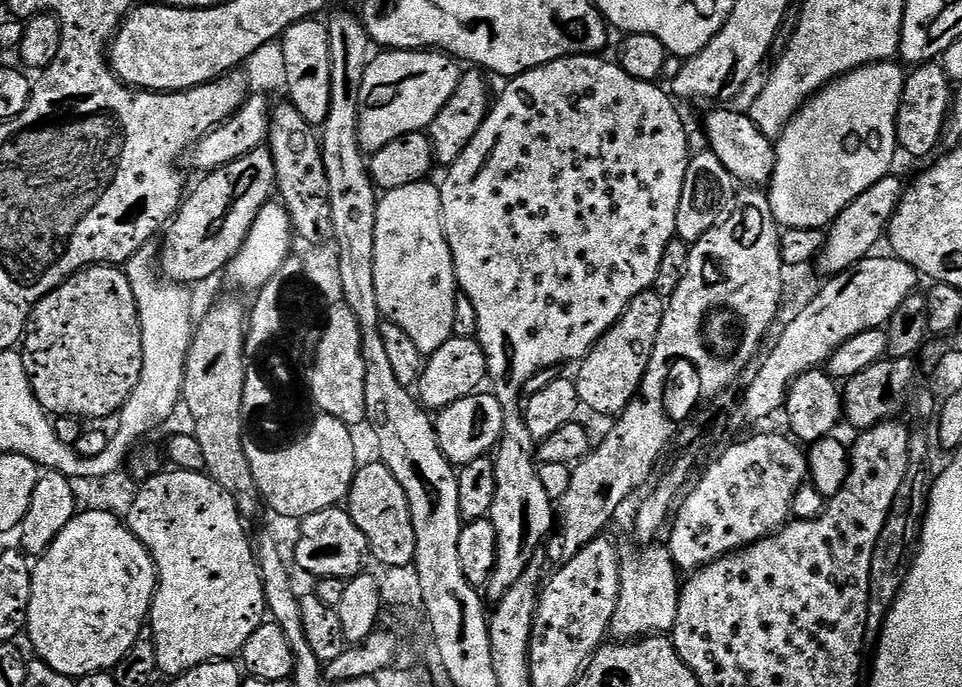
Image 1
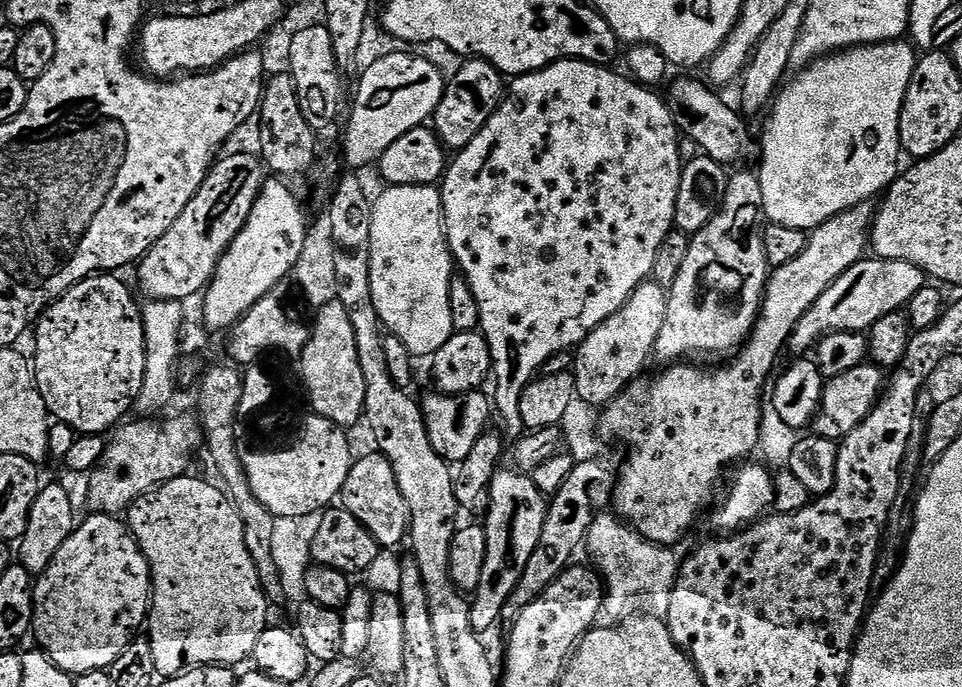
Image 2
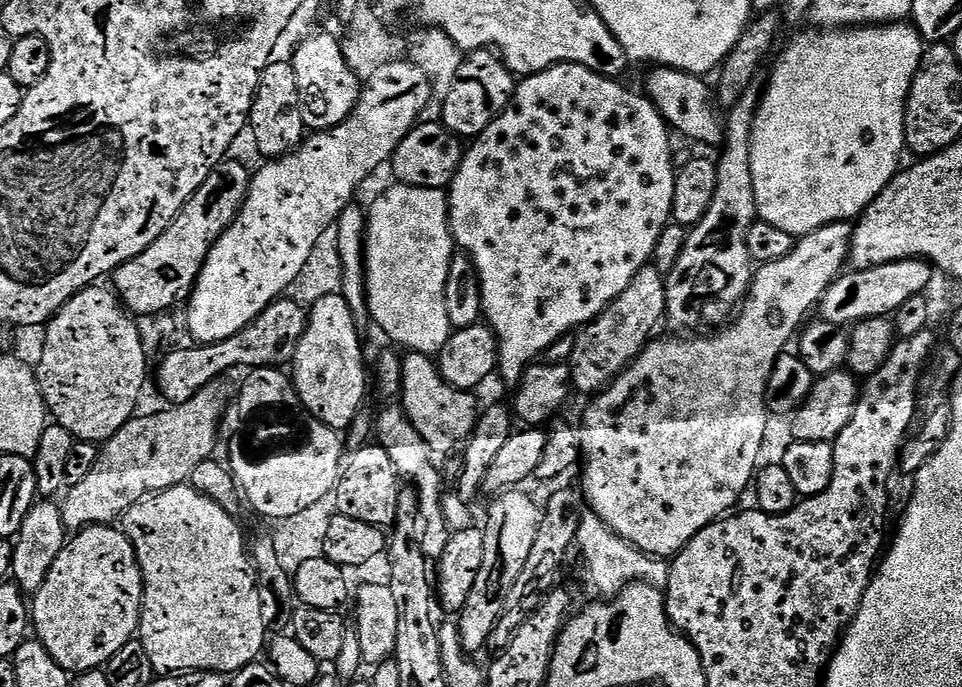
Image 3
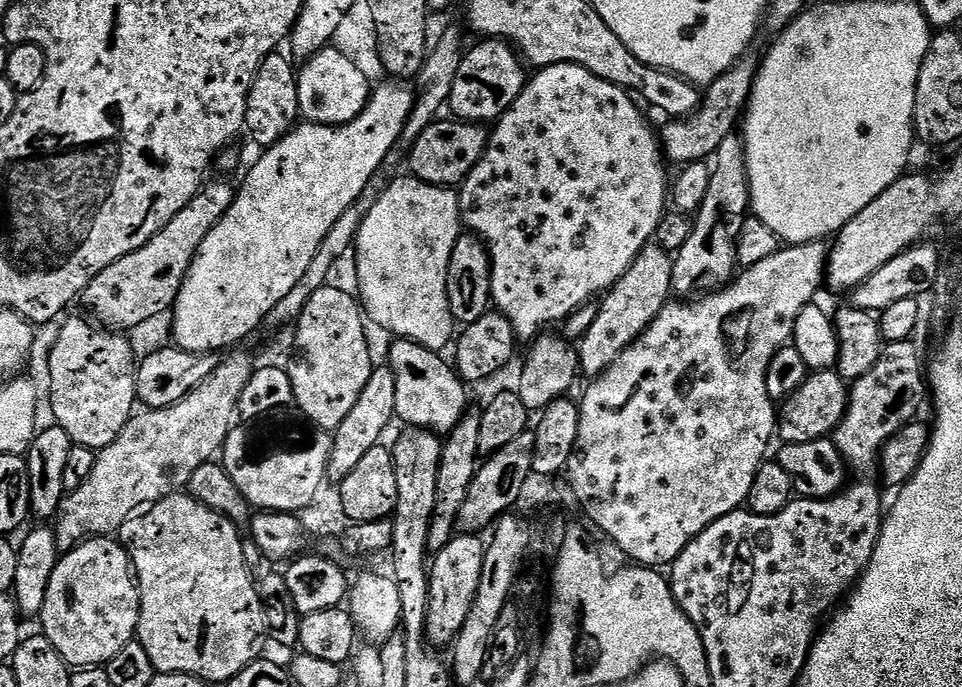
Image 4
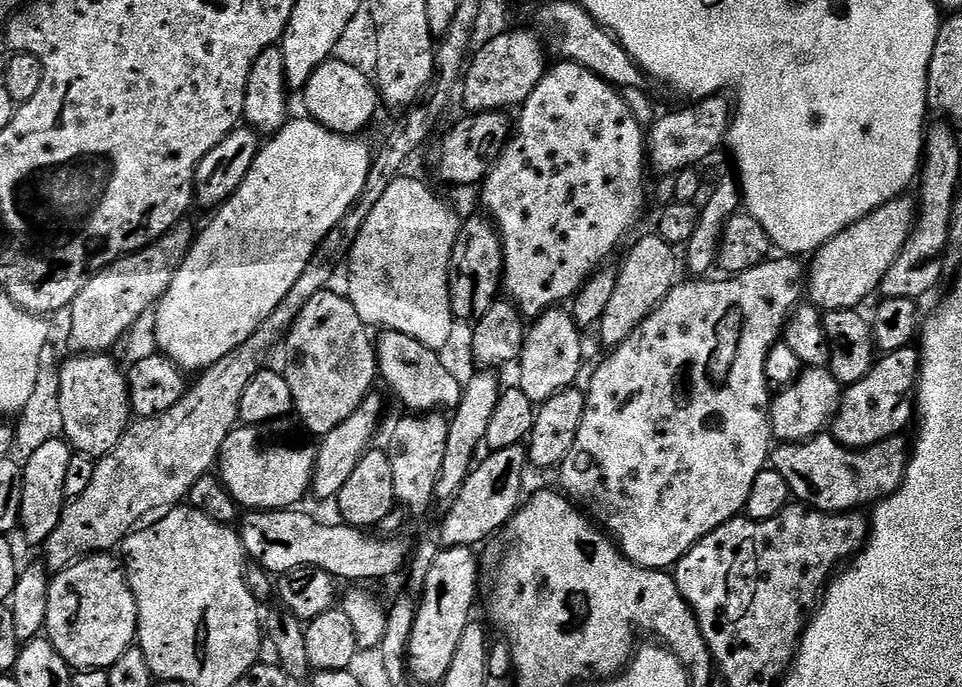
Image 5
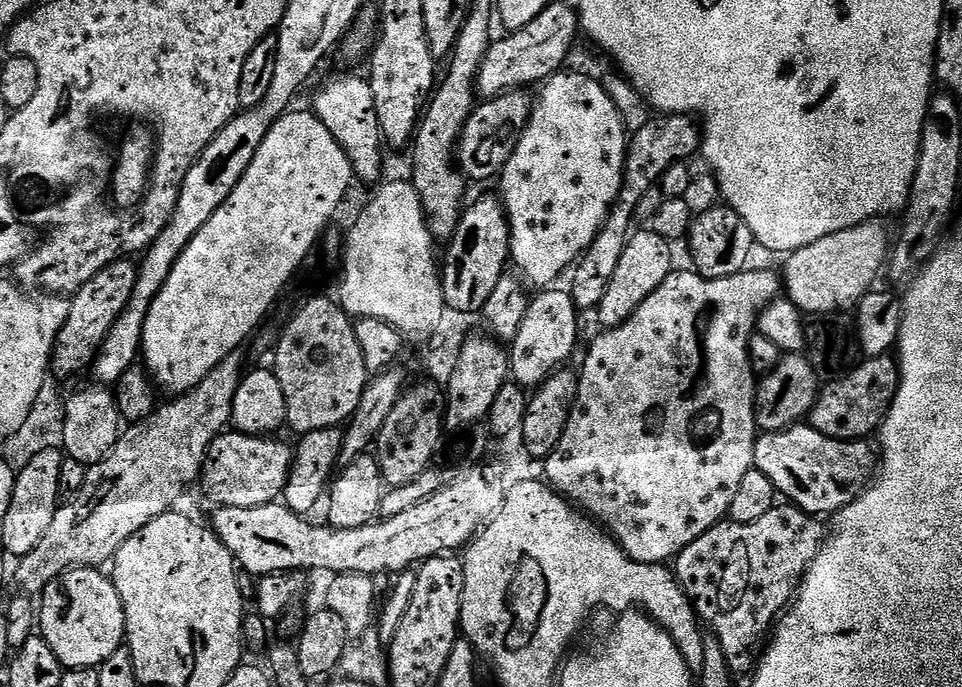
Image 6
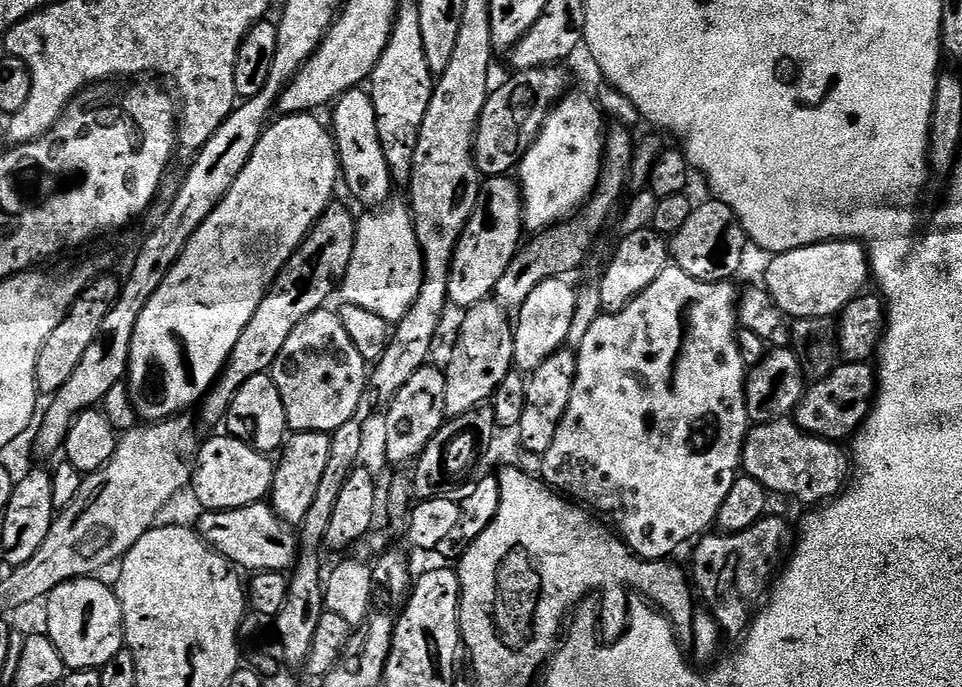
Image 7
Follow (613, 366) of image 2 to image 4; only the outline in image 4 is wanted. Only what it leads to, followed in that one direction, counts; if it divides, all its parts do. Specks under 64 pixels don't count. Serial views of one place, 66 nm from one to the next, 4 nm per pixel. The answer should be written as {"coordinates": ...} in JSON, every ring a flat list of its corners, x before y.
{"coordinates":[[653,242,646,245,638,254,638,258,634,258,630,270,626,270,621,280,599,301,601,321,613,320,616,324,633,324,636,328,593,326,589,329,578,344,580,372,583,375,588,375,588,378,599,378,605,375,619,361,620,355,638,339,641,330,652,324,665,304,669,303,673,295,672,262,673,257,659,244]]}

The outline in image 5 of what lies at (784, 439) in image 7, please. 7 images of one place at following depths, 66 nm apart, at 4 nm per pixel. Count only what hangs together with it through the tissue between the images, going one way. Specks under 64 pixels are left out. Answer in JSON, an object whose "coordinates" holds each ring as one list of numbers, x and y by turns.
{"coordinates":[[821,434,810,440,781,443,780,449,771,453,770,464,786,480,795,499,797,496,805,500,800,502,817,512,849,512,864,506,860,504,879,502,899,490,910,459,910,440,906,437,887,436,869,448,857,450,847,448,831,434]]}

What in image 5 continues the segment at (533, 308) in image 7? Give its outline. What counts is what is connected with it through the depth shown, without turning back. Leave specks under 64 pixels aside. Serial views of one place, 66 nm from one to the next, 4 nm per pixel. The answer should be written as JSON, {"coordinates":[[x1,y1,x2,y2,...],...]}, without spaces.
{"coordinates":[[564,306,549,308,531,321,524,338,524,347,520,350,518,387,533,405,539,406,563,388,571,388,577,383,580,367,584,364,584,340,580,337,580,331,581,325]]}

